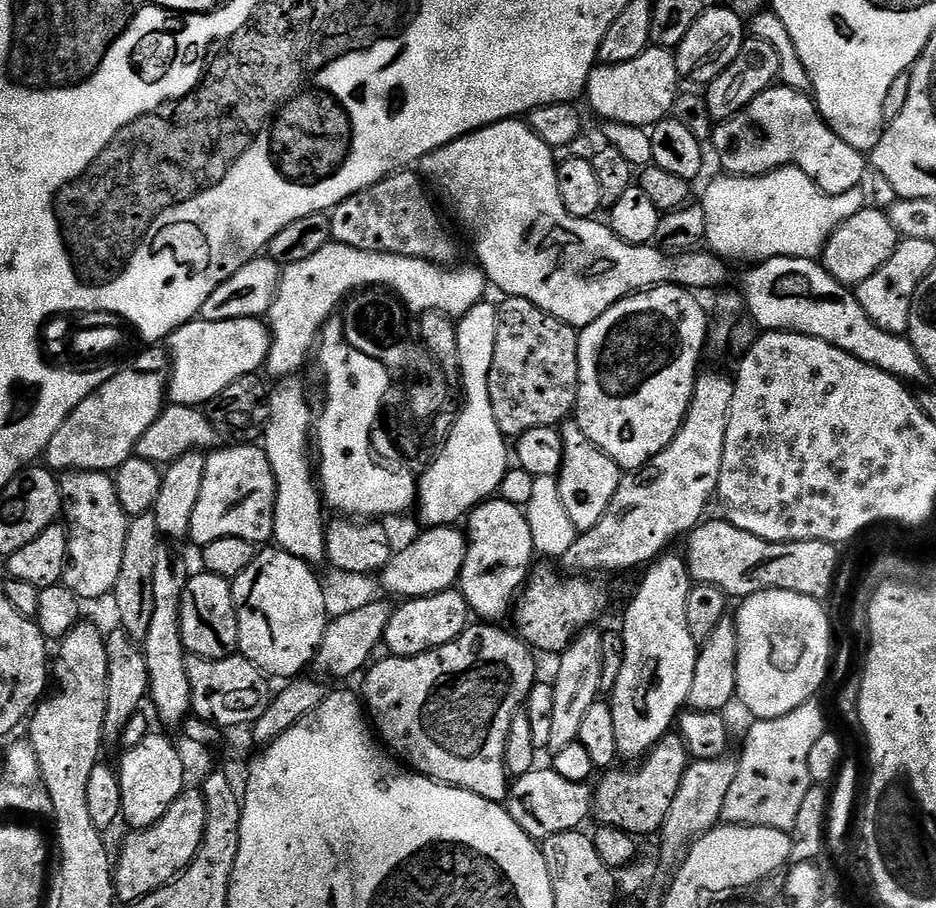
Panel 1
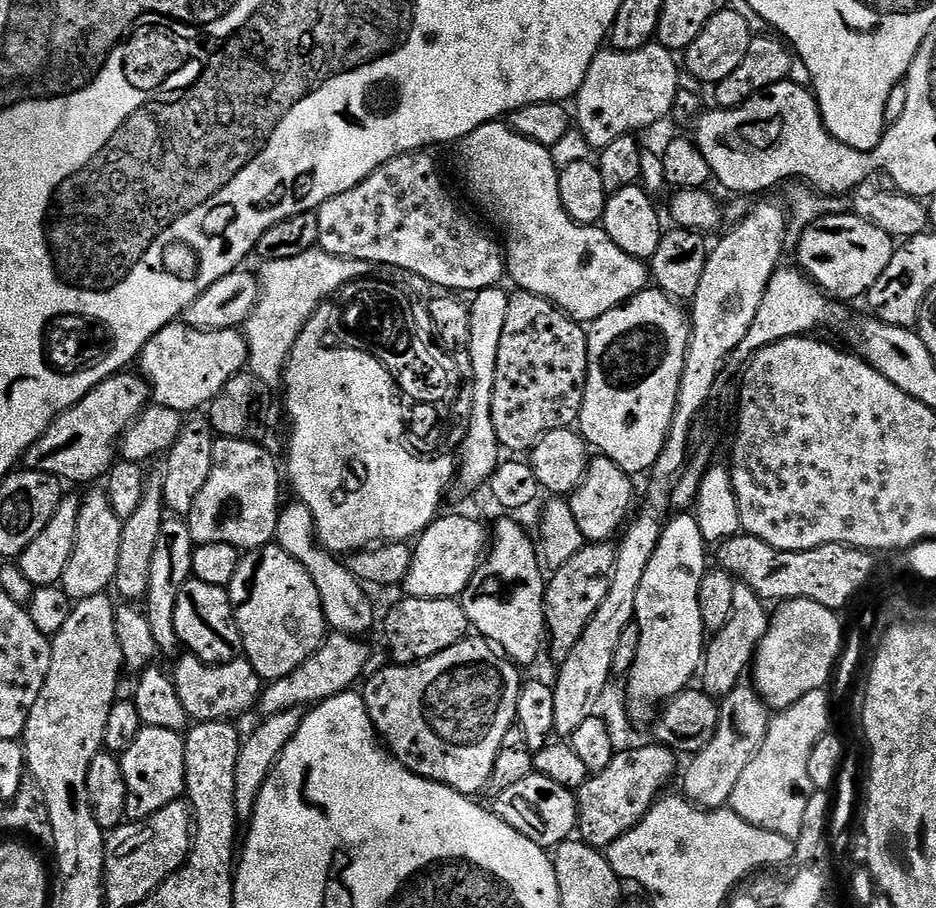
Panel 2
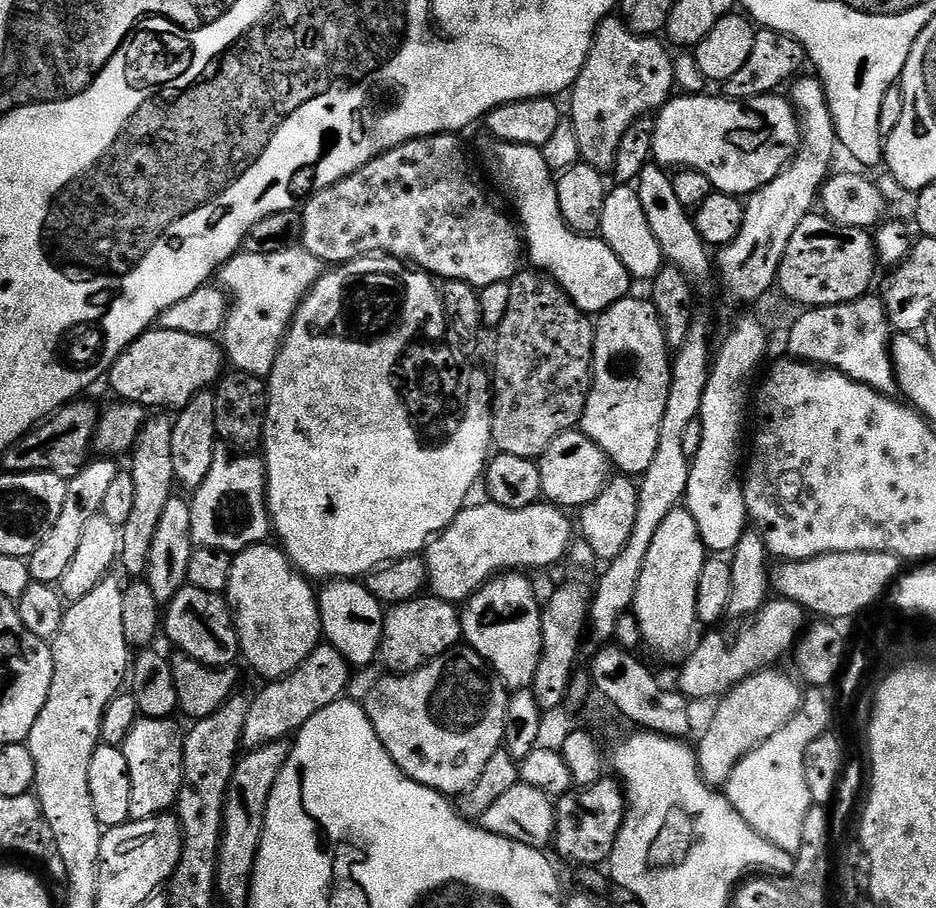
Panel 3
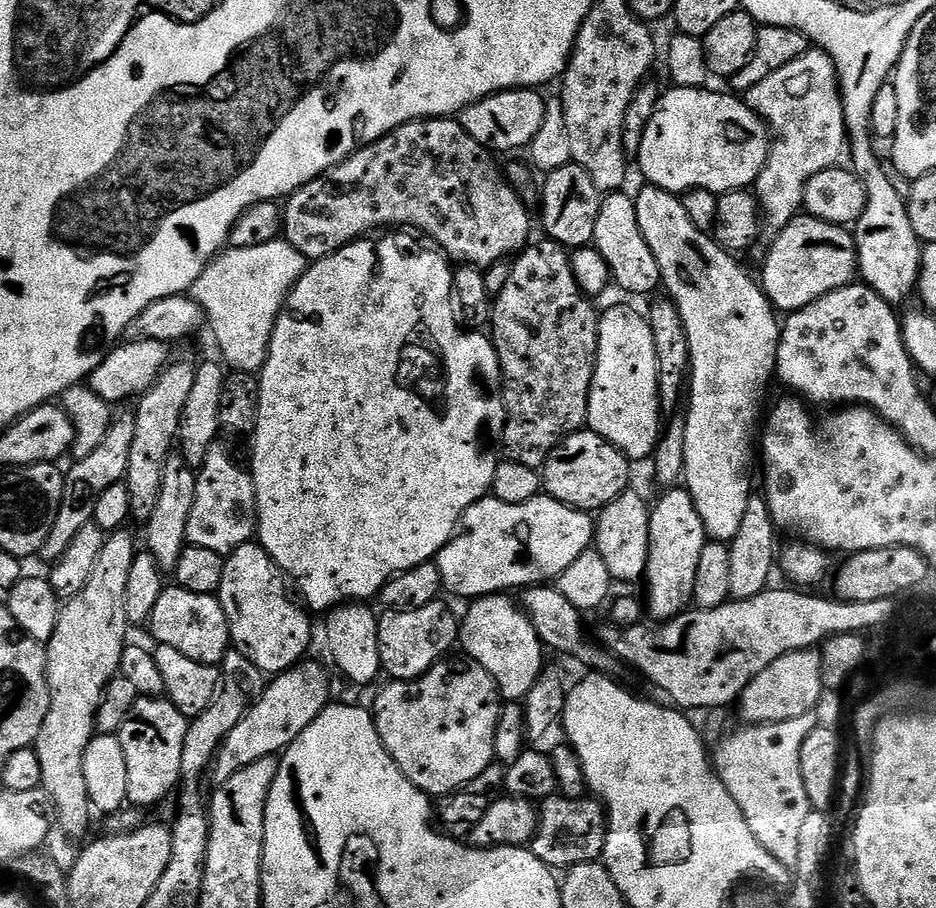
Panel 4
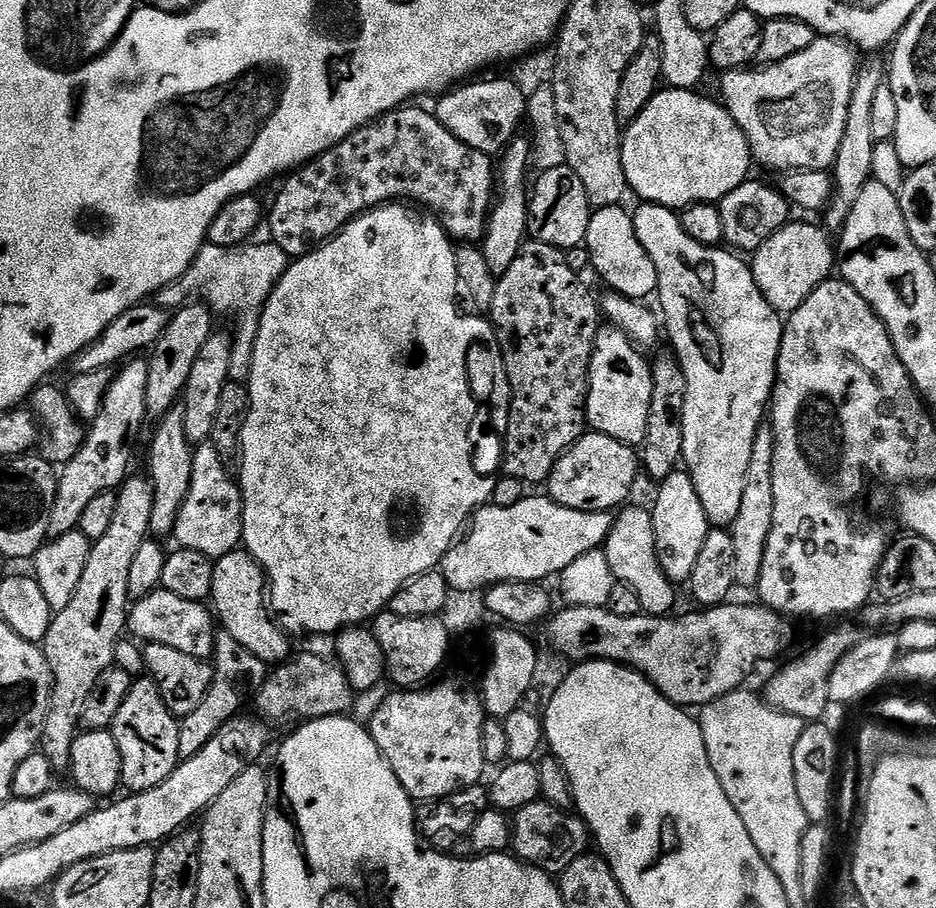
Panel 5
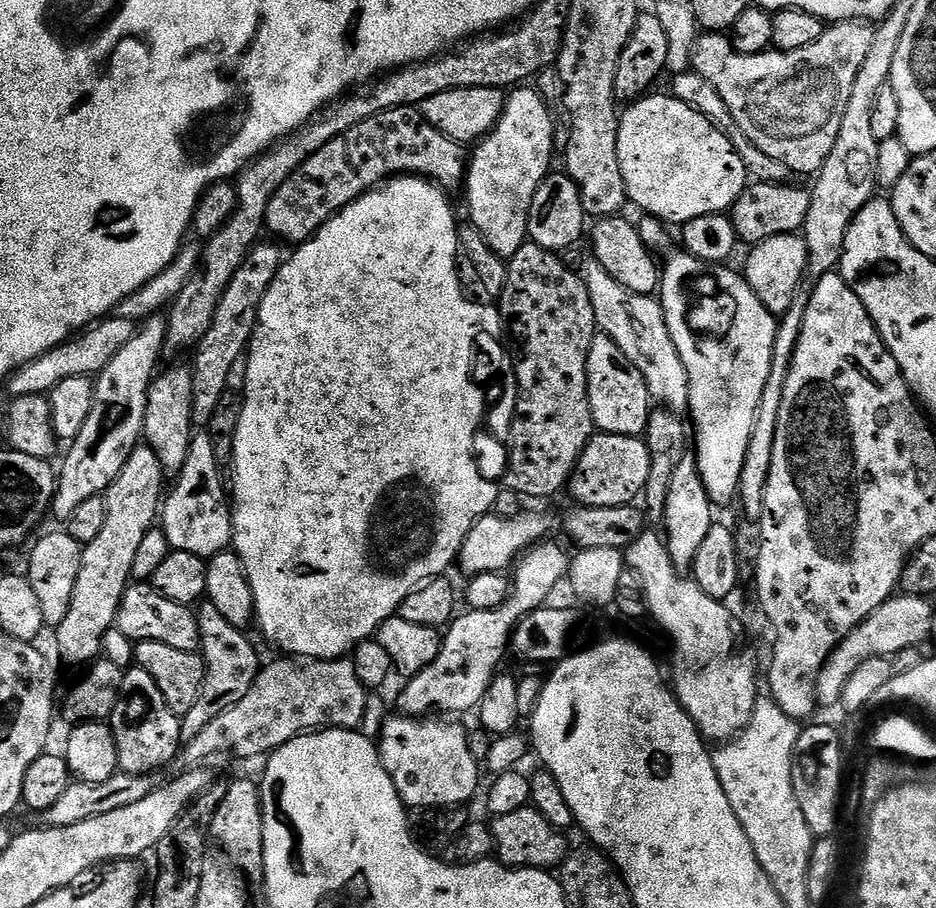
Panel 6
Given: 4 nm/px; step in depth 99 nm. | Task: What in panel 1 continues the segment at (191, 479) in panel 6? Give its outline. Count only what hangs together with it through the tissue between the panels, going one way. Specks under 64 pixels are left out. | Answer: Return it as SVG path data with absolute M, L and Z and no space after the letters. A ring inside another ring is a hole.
M240 442L235 446L228 446L232 448L217 447L215 450L209 451L206 456L206 470L202 478L202 491L198 493L198 506L194 506L194 518L192 519L192 535L190 537L191 543L196 543L197 546L203 546L214 542L218 538L242 538L249 540L251 544L260 546L265 542L273 539L272 531L274 530L274 510L276 509L276 479L272 473L272 467L268 461L268 456L264 453L263 447L257 446L252 442Z

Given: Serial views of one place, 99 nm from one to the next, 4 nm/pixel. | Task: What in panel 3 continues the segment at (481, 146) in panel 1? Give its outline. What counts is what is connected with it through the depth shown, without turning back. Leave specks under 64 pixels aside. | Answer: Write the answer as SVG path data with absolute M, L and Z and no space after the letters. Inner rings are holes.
M499 142L489 145L484 152L488 172L493 182L504 191L505 198L516 207L526 256L532 259L531 267L551 276L583 312L599 314L614 306L614 302L625 299L634 287L626 266L618 262L618 254L614 254L599 235L582 236L562 218L554 172L548 168L541 149Z

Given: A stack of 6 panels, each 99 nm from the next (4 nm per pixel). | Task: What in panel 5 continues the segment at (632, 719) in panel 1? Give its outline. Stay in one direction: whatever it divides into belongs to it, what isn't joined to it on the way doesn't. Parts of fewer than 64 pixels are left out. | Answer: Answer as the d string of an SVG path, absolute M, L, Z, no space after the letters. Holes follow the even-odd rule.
M684 470L671 472L666 479L659 481L657 488L660 489L656 492L656 505L651 505L650 511L654 518L658 562L668 580L691 581L698 553L702 551L702 542L706 542L706 534L710 531L706 510L702 510L702 498L698 498L698 490L694 490L694 482Z

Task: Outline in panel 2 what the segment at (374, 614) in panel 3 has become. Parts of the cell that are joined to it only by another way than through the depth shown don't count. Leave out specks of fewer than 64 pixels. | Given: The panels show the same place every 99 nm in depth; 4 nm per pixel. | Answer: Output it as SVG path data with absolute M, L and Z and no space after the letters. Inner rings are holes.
M285 503L281 507L275 543L286 550L286 554L294 557L306 570L306 574L310 574L310 578L314 578L314 586L318 586L318 598L322 598L327 627L336 634L363 637L363 632L370 631L376 620L376 608L368 597L369 589L358 578L354 578L343 559L337 558L318 543L312 511L302 503L291 503Z

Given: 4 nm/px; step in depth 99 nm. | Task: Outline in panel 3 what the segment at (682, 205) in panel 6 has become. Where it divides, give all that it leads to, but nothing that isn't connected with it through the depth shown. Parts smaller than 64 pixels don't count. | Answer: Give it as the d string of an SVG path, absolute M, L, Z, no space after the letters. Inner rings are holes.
M777 93L748 100L708 95L680 94L660 108L653 121L653 159L664 168L698 170L710 179L715 191L752 195L772 182L796 156L800 148L796 110L785 95Z

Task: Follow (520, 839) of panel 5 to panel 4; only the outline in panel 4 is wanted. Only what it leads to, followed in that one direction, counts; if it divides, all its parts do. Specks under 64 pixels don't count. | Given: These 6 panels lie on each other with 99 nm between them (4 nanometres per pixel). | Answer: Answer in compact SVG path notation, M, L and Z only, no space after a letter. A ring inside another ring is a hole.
M562 795L539 801L536 833L530 851L553 870L567 870L575 864L595 864L603 857L608 833L608 818L601 801L595 798L571 800Z

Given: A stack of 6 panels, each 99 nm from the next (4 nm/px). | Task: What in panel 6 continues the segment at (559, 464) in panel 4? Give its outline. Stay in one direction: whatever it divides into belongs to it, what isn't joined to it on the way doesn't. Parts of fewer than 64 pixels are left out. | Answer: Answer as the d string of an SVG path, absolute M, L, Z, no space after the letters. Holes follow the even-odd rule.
M605 432L593 435L586 450L582 450L570 479L570 493L577 505L586 508L623 506L643 497L646 478L650 478L650 450L643 439Z

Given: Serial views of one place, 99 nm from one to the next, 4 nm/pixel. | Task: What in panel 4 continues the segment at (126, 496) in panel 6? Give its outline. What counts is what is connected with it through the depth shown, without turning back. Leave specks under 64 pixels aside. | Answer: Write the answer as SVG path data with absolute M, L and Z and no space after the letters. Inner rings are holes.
M128 530L113 532L105 539L102 554L98 554L98 562L94 566L94 574L90 574L90 582L86 582L86 590L61 607L56 629L46 645L50 706L46 722L42 722L42 730L38 730L34 747L38 762L42 765L42 787L56 808L59 831L61 828L66 835L80 841L85 839L83 836L88 832L88 823L94 817L92 803L86 794L86 778L82 775L82 754L86 754L86 746L92 741L100 700L104 697L108 683L121 671L120 659L130 631L126 618L126 581L130 579L130 566L134 566L137 551L138 545L132 541Z

